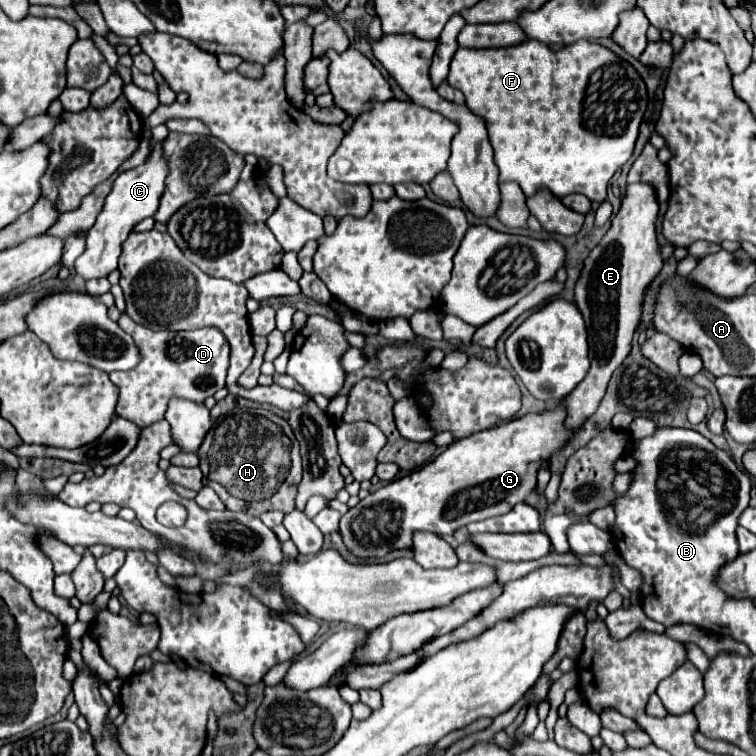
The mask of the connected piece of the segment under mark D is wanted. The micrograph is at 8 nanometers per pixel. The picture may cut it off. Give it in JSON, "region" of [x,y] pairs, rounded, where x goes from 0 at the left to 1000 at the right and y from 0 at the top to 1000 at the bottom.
{"region":[[[167,414],[159,417],[156,430],[177,446],[188,478],[172,491],[146,493],[146,504],[159,515],[153,546],[185,565],[212,557],[220,546],[225,525],[243,525],[267,533],[299,509],[299,488],[304,459],[299,446],[286,433],[259,438],[201,438],[180,430]]]}

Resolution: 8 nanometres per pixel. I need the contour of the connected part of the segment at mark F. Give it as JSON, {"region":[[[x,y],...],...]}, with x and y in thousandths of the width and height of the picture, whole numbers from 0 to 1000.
{"region":[[[706,52],[669,65],[608,62],[598,75],[593,110],[608,118],[619,144],[643,160],[661,239],[683,239],[696,261],[704,261],[720,247],[738,263],[754,255],[770,255],[780,266],[796,269],[804,239],[839,200],[844,168],[857,136],[854,112],[841,91],[802,62],[778,54],[765,54],[738,67]]]}

